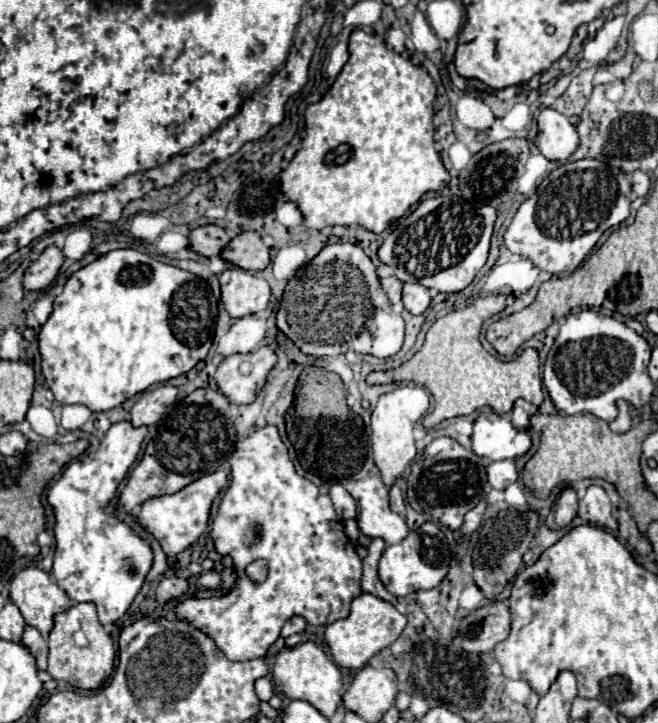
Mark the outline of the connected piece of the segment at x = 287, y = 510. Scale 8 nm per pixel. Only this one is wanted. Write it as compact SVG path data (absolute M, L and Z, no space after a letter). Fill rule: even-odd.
M266 424L264 428L256 428L246 438L238 440L236 450L230 458L230 466L232 480L222 496L218 516L212 522L210 536L214 540L216 552L220 552L222 556L228 554L234 560L234 588L226 596L202 600L186 598L178 602L172 612L178 620L184 620L196 630L210 636L228 660L242 662L266 656L268 648L280 636L284 622L292 616L302 616L312 626L332 624L346 618L350 614L352 600L362 594L362 560L358 558L348 536L344 534L342 522L336 516L330 496L322 496L314 482L296 474L296 466L276 426ZM258 558L264 558L268 562L268 580L264 584L250 582L244 572L244 568Z

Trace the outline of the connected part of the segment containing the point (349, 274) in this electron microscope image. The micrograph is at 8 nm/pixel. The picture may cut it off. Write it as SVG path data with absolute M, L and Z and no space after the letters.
M350 242L324 246L312 262L288 280L276 324L304 354L316 358L330 354L332 346L344 344L360 354L388 358L404 342L404 320L392 312L388 296L380 288L376 266L360 246Z

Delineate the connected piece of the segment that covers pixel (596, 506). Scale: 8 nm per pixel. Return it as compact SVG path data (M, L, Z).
M590 486L586 496L579 502L578 516L592 526L606 528L610 532L618 530L618 522L612 518L612 504L600 486Z

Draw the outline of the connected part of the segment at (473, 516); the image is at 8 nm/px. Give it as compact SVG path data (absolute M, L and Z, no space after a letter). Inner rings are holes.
M480 502L478 506L474 506L474 508L464 516L464 524L460 526L460 534L462 534L462 536L470 536L470 534L480 526L484 510L486 510L486 504Z

